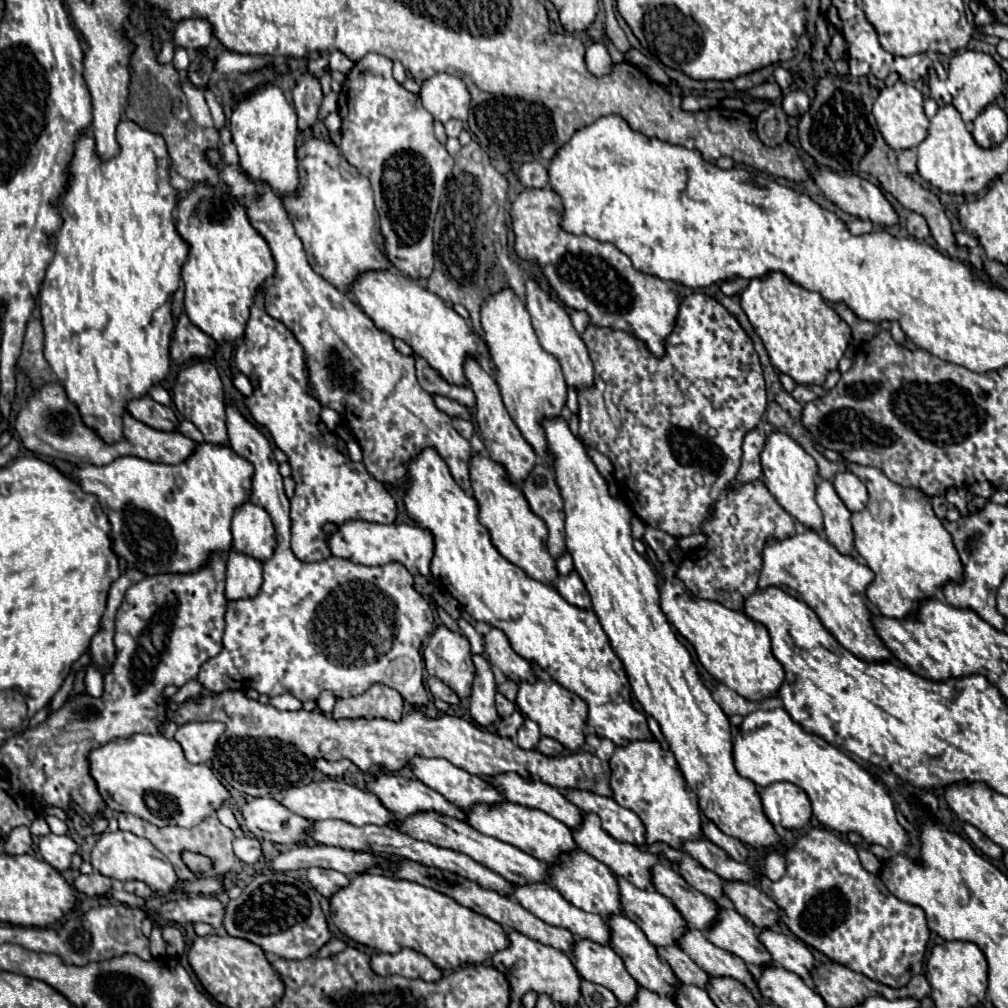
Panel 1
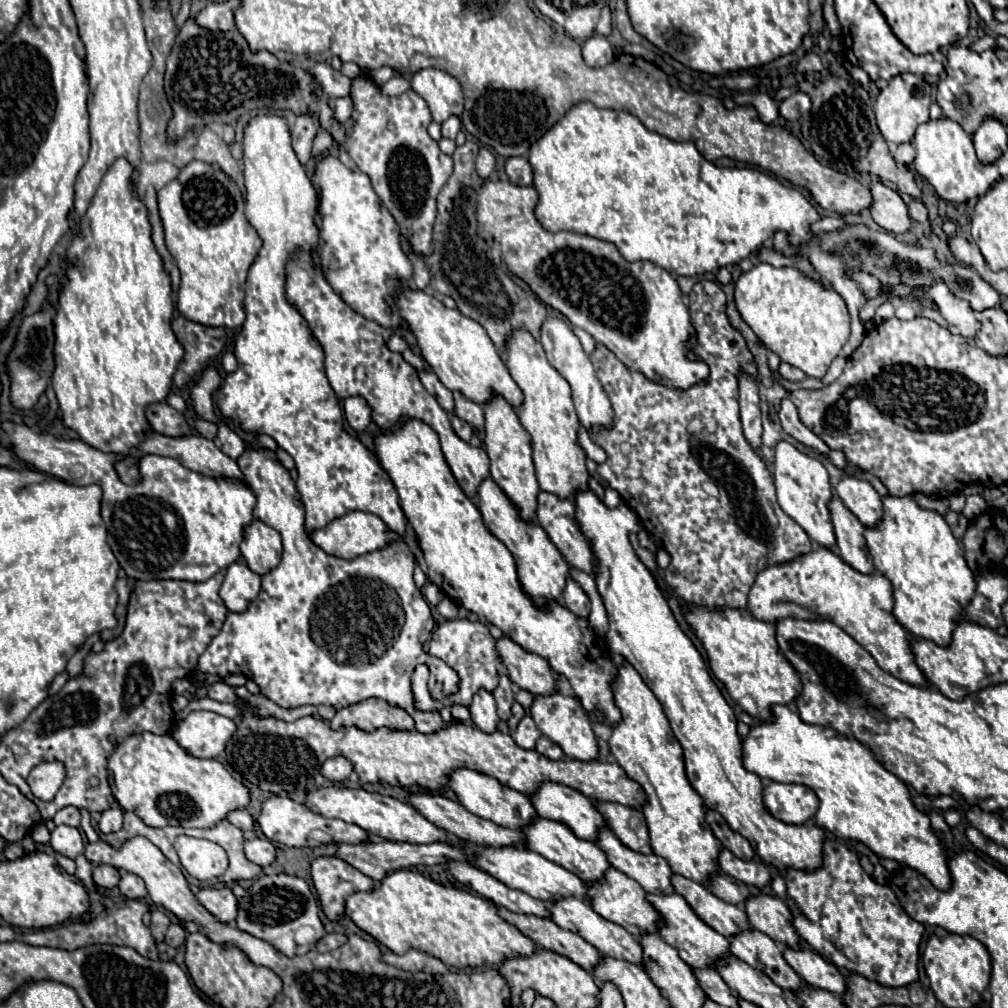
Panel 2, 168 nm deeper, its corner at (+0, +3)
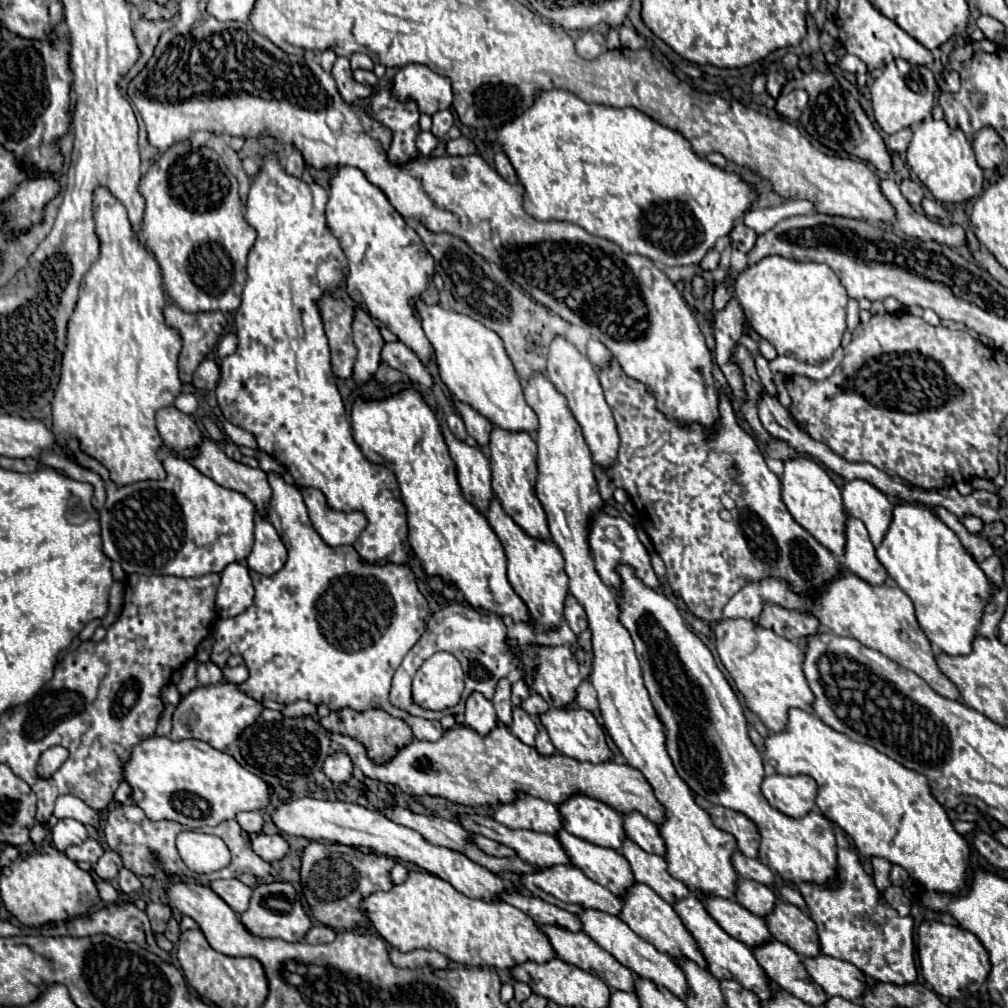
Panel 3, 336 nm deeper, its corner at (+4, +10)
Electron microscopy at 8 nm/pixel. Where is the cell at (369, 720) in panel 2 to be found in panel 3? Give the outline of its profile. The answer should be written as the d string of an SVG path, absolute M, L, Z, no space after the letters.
M344 707L340 711L332 711L328 717L320 719L320 725L324 729L328 729L330 733L342 733L342 735L350 735L354 739L358 739L360 743L364 743L364 747L368 749L368 755L374 761L388 761L390 757L394 757L396 749L404 747L410 739L412 739L412 729L408 727L406 721L388 715L382 709L366 709L366 711L354 711L350 707Z

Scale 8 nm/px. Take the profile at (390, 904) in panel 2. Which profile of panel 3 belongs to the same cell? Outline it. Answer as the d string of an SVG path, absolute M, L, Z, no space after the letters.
M410 869L402 885L390 891L376 891L362 899L360 909L372 927L396 949L434 949L462 965L512 969L524 961L544 963L554 957L548 937L538 931L536 923L520 909L496 899L484 901L466 897L448 881L428 873Z

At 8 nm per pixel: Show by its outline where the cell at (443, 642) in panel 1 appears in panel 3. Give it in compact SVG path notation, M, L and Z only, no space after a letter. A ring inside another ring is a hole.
M448 603L448 605L444 605L440 611L436 611L430 617L424 635L408 651L408 655L402 661L402 665L398 667L398 671L394 675L394 681L392 681L390 701L396 707L406 709L412 715L428 717L428 719L440 719L446 713L452 713L452 715L462 713L464 711L464 701L466 701L466 697L472 691L480 691L484 697L492 699L492 693L496 689L498 679L506 677L512 669L518 667L518 661L512 657L512 653L508 649L510 645L516 645L516 641L506 641L506 625L502 623L502 619L498 615L486 613L486 611L476 611L472 607L464 607L464 605L458 605L458 603ZM436 651L452 653L456 659L460 659L460 663L464 667L464 673L466 673L466 689L462 693L462 699L460 699L458 705L450 707L448 711L428 711L428 709L422 709L420 705L416 705L414 699L412 699L412 679L414 679L414 673Z

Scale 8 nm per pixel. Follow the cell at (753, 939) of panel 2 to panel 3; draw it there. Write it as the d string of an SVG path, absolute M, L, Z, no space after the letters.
M770 939L762 945L752 947L752 953L758 965L766 971L766 975L794 997L802 999L812 1007L820 1007L828 999L824 989L820 989L820 985L816 985L806 973L800 955L788 945Z

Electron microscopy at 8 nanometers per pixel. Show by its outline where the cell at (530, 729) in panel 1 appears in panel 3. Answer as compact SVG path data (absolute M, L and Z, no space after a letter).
M514 709L514 721L510 725L510 731L526 745L534 745L536 737L536 723L530 719L530 715L524 709Z

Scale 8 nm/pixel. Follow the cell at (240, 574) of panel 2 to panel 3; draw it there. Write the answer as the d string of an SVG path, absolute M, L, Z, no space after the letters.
M230 563L220 573L216 609L220 617L236 617L252 605L254 587L248 575L248 567L242 563Z

